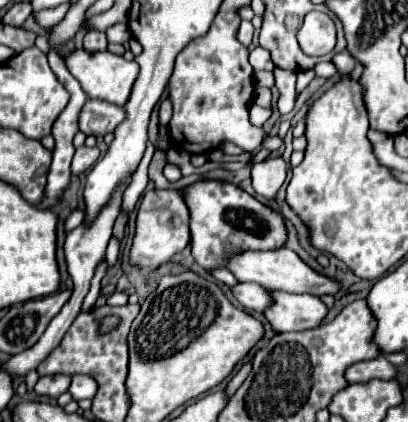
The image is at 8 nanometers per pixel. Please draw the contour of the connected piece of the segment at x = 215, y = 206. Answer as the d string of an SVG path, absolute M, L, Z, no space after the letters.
M203 179L183 187L181 193L191 215L191 255L201 267L223 267L223 255L231 251L229 247L237 247L237 251L257 251L285 245L287 233L281 215L259 203L255 197L239 189L237 185L217 179Z

